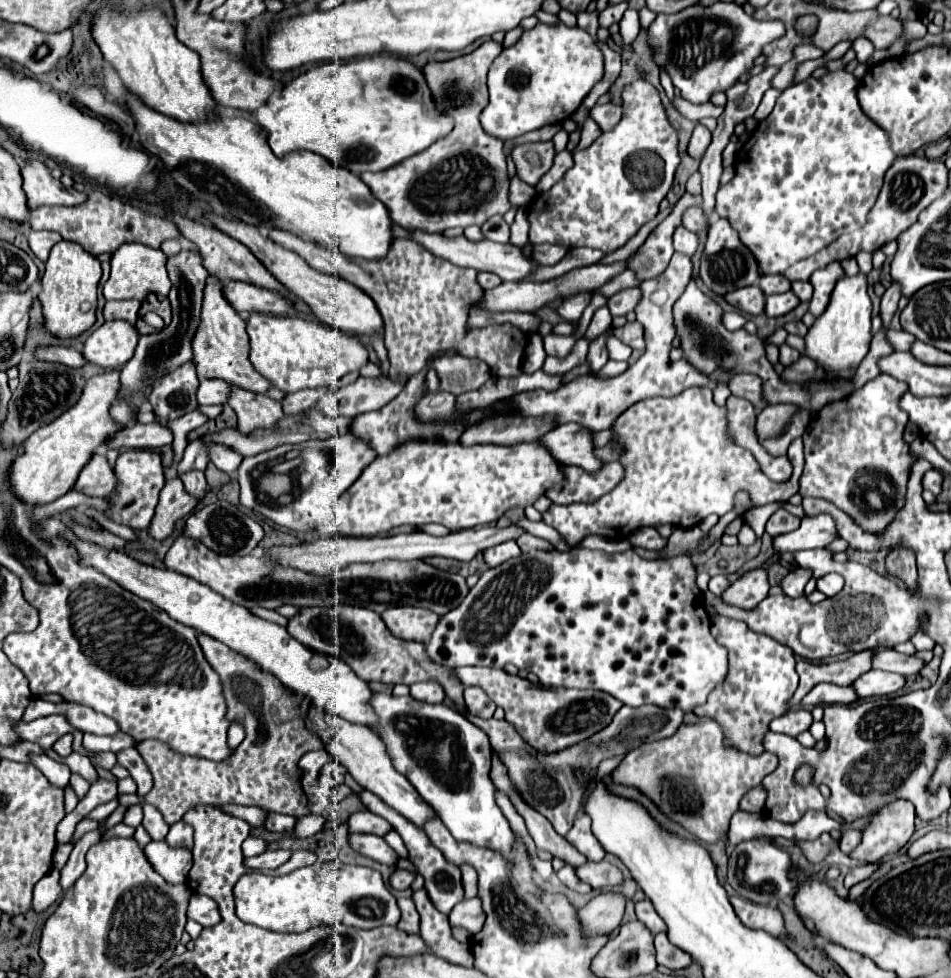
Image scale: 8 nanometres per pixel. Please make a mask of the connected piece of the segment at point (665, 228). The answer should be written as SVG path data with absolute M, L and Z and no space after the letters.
M685 192L679 198L679 202L673 206L671 214L649 234L649 238L637 250L637 254L631 256L629 268L633 268L641 280L655 278L655 276L659 276L667 268L667 262L673 256L673 242L671 242L671 238L673 238L675 228L683 220L683 210L687 210L691 206L701 206L701 202L703 202L701 194L695 196L695 194Z

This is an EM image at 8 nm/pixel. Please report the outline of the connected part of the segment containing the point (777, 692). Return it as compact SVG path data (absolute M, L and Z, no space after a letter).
M727 616L713 618L711 634L729 650L729 674L725 682L709 694L707 702L695 708L695 714L717 720L731 746L739 746L739 750L749 754L761 754L761 740L769 730L769 722L787 712L787 700L797 690L799 676L795 672L795 654L789 646L757 634L749 630L745 622Z

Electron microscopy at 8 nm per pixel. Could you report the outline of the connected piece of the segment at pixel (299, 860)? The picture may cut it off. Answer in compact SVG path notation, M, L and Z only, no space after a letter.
M299 850L299 852L293 852L293 856L289 858L289 862L285 862L283 866L275 868L275 870L269 870L269 874L287 874L299 866L307 866L307 864L313 864L317 858L313 852L309 850Z

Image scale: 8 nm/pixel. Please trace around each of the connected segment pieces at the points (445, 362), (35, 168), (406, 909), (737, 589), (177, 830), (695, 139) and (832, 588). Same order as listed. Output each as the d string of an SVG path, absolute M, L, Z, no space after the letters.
M439 356L431 362L431 368L439 376L439 390L447 390L455 396L481 388L489 378L489 366L479 358L465 356Z
M27 160L21 174L23 174L23 190L27 194L31 210L41 204L77 206L87 200L85 192L65 188L59 180L53 180L49 170L39 160Z
M399 898L397 904L401 908L401 920L397 926L409 934L419 932L419 912L415 908L415 902L411 898Z
M773 552L773 556L761 564L755 570L745 572L743 576L739 576L723 594L721 600L729 606L737 606L737 608L745 608L751 610L755 608L763 598L767 598L769 594L769 580L767 580L767 568L773 564L779 564L781 554Z
M185 822L173 824L169 828L169 834L167 834L165 842L169 846L185 846L187 850L191 850L191 846L193 846L193 830L191 830L191 826L185 824Z
M697 124L693 130L693 136L691 136L691 142L689 142L689 156L695 160L703 160L703 154L707 150L709 142L711 142L711 132L705 126Z
M825 574L817 580L817 590L825 596L835 596L843 588L843 578L839 574Z

